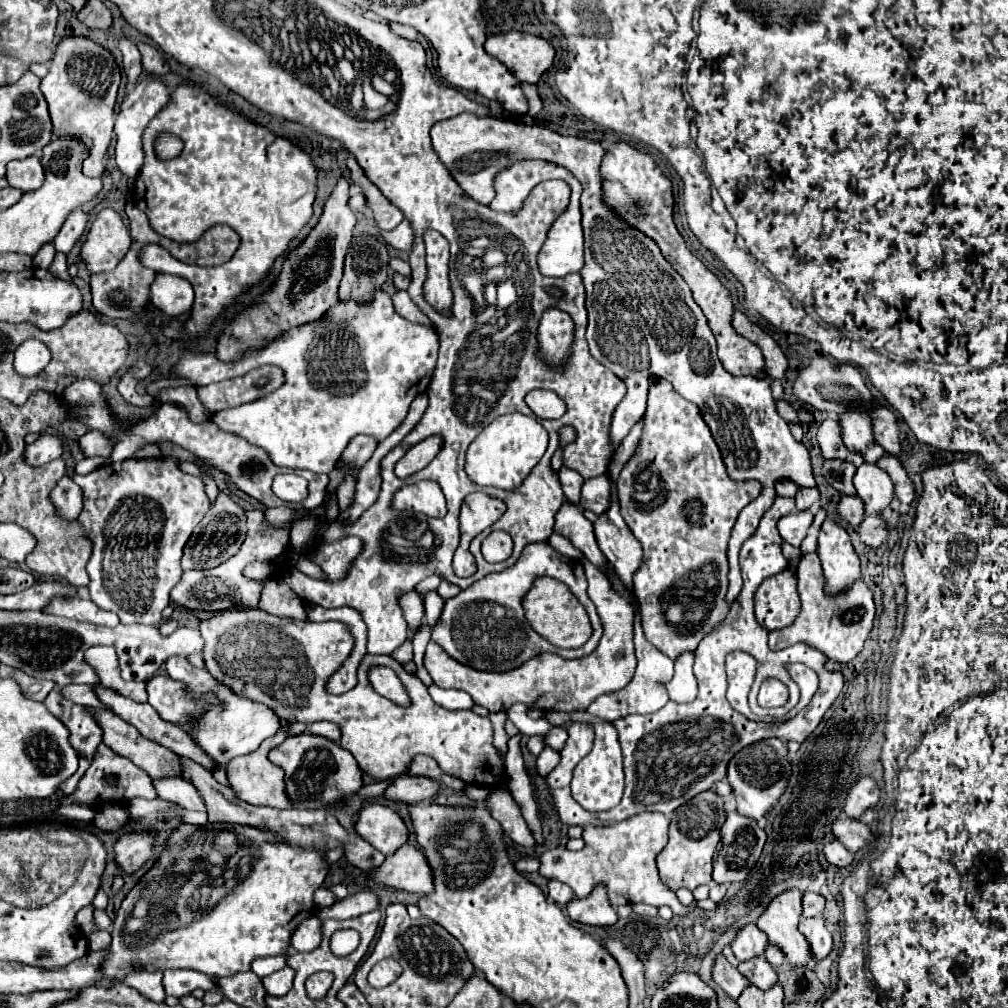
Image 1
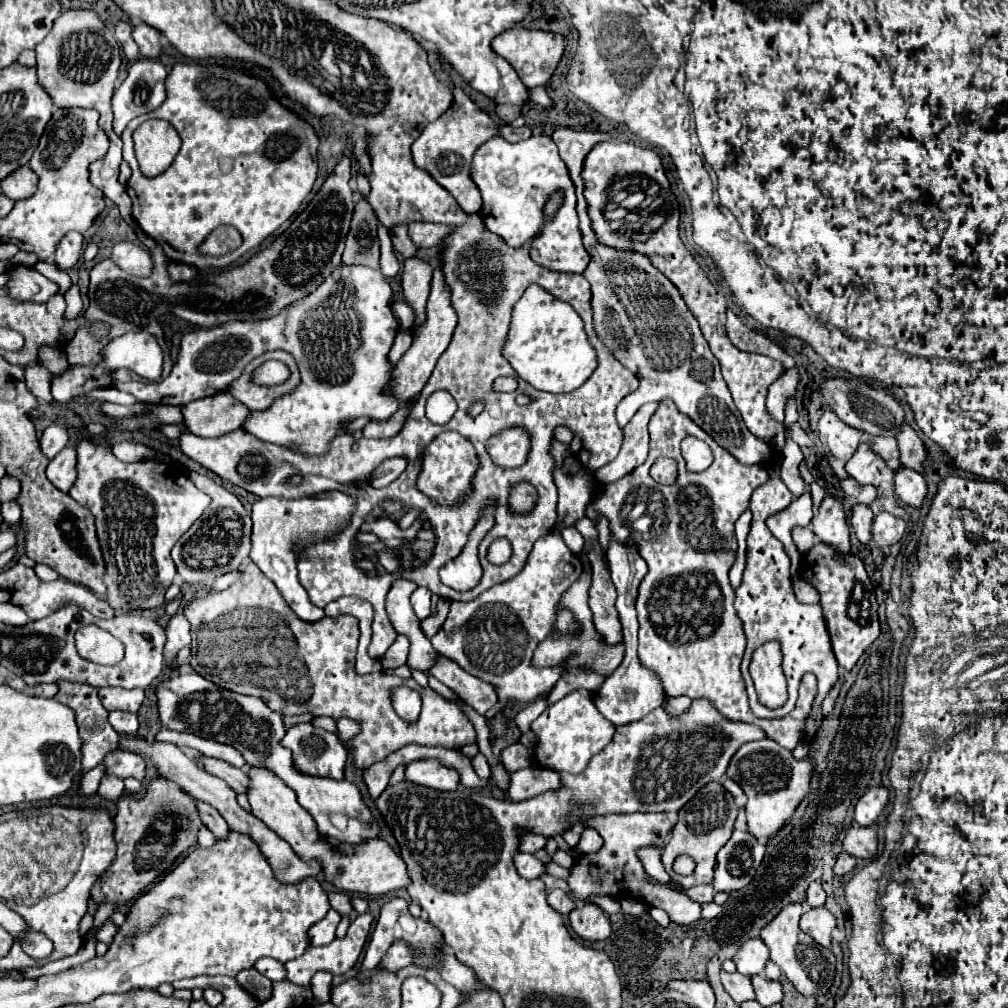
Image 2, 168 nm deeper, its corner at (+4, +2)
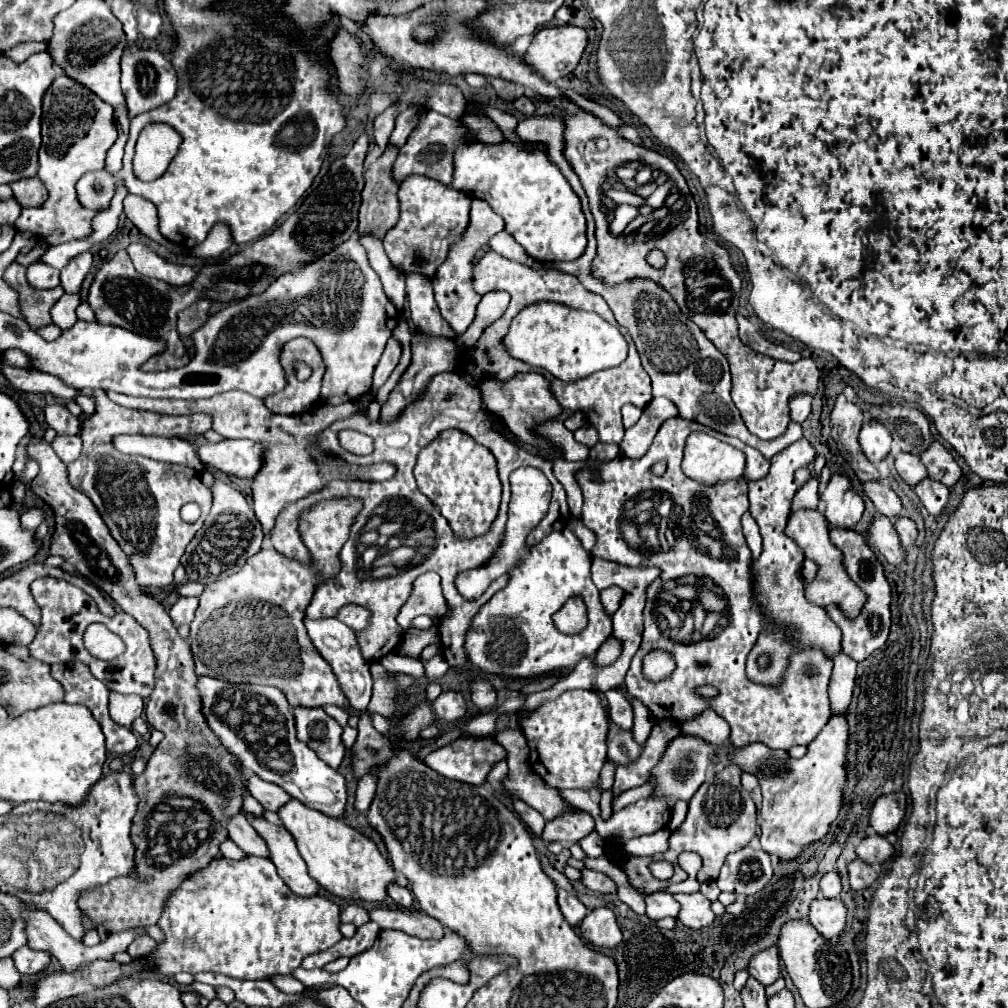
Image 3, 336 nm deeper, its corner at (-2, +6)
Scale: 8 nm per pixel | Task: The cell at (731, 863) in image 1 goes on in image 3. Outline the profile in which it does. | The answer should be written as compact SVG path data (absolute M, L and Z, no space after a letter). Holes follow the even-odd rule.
M748 846L728 856L716 884L722 892L752 896L764 890L770 878L772 878L770 856L764 854L762 850L752 850Z

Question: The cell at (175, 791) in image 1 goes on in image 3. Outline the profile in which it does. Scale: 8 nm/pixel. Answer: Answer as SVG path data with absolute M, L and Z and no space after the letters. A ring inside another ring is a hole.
M244 814L234 816L228 824L230 838L248 854L248 856L258 856L258 858L270 858L270 850L264 842L264 838L252 828L248 818Z

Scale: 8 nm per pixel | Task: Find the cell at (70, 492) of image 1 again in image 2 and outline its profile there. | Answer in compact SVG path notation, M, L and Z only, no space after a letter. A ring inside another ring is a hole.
M64 448L54 460L50 460L46 476L60 492L68 494L76 480L76 450Z

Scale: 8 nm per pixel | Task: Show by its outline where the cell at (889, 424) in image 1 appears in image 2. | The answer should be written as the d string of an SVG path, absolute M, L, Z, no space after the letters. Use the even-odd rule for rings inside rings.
M902 424L900 432L896 434L896 440L898 440L898 452L900 452L902 466L922 472L926 450L924 450L922 440L916 436L916 432L908 424Z

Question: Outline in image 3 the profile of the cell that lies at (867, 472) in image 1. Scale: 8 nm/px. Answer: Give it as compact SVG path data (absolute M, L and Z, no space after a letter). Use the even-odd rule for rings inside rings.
M866 420L860 430L860 446L870 462L882 460L892 450L892 436L878 420Z

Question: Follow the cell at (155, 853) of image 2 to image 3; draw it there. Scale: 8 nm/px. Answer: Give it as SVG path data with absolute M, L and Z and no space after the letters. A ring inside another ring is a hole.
M30 438L26 450L40 464L40 472L32 480L32 490L48 502L56 514L56 532L50 552L76 566L82 576L106 592L126 614L146 628L156 656L156 688L146 704L146 718L154 730L164 734L164 740L150 756L146 770L134 780L142 800L138 816L132 822L136 870L154 876L154 880L150 884L140 884L132 878L114 878L108 884L84 890L78 898L78 908L94 926L104 926L110 934L118 934L156 924L170 894L178 890L184 880L220 858L220 844L228 838L226 824L242 810L248 776L238 772L236 756L222 746L220 738L216 738L204 720L190 646L178 634L166 608L136 582L126 552L112 538L88 496L70 486L66 464L52 452L52 446L42 438Z

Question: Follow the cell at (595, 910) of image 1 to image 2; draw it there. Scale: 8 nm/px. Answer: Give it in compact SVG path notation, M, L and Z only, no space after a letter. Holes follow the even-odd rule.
M584 902L570 912L572 930L584 940L606 940L610 936L610 920L604 910L592 902Z

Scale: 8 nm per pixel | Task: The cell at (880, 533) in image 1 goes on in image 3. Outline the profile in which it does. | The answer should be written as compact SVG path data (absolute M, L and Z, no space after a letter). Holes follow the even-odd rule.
M900 516L898 520L896 520L896 532L900 534L900 540L902 540L902 546L904 548L912 548L914 546L914 540L916 540L916 536L918 536L918 530L916 530L916 524L910 520L910 518L906 518L906 516Z

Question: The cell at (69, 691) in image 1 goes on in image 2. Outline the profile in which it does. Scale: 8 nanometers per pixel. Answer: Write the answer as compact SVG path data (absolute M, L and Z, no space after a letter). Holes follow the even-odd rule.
M110 710L110 724L118 730L118 732L128 732L134 734L138 730L138 718L136 714L130 712L122 712L122 710Z

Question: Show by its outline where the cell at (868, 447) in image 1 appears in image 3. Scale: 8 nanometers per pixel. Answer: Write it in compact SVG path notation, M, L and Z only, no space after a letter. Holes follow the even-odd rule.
M900 452L896 456L896 470L898 470L898 476L910 486L914 488L918 482L922 482L924 478L928 478L928 472L926 472L926 466L920 462L918 456L912 456L912 454L906 454L906 452Z

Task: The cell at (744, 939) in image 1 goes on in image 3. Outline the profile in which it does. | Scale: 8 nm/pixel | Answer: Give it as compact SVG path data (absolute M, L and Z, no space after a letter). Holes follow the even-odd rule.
M768 948L756 956L752 956L750 960L750 968L748 968L750 976L754 976L760 984L768 986L774 984L782 974L780 974L780 958L778 958L778 950L776 948Z

